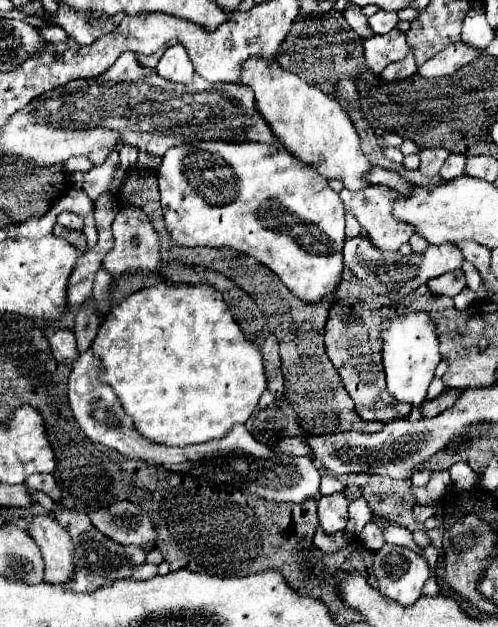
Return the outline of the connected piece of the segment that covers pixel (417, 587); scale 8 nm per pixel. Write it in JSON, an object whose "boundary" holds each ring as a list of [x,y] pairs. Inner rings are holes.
{"boundary":[[[384,544],[376,554],[374,574],[386,598],[410,606],[422,596],[422,586],[430,578],[430,568],[422,554],[404,546]]]}

